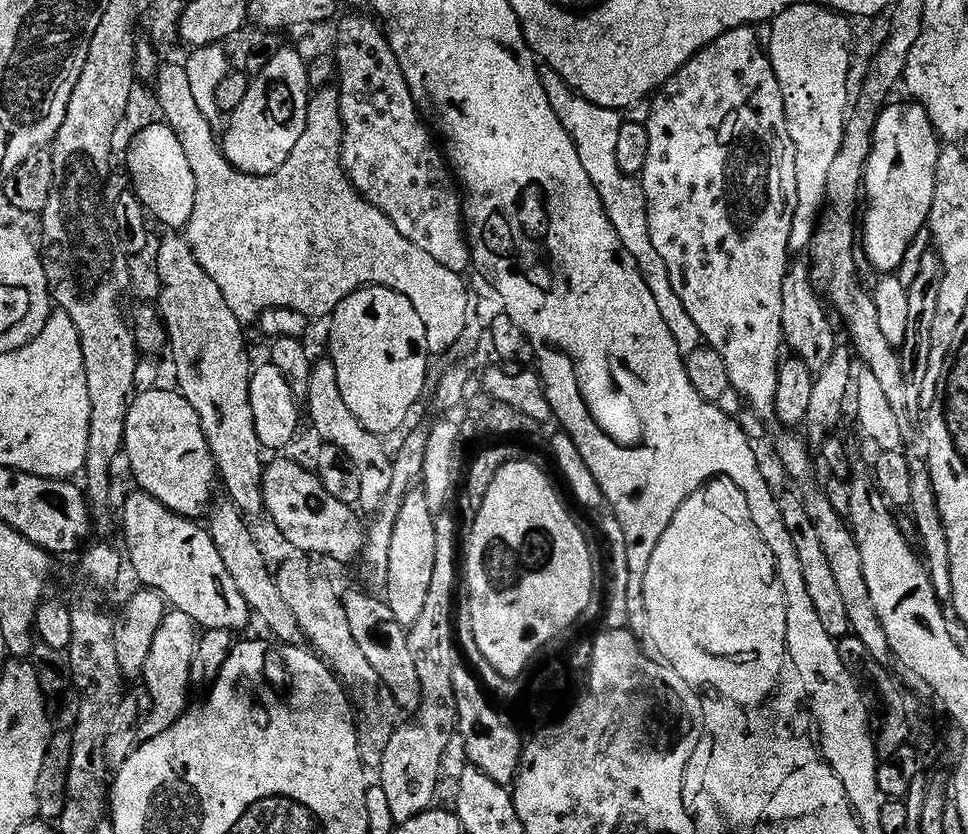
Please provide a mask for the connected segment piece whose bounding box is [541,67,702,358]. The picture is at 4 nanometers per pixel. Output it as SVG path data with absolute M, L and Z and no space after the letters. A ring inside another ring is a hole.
M545 67L541 71L541 80L543 82L544 89L546 90L547 101L550 102L551 108L555 112L555 116L562 122L563 128L570 134L572 140L575 143L575 148L578 150L579 162L582 164L582 168L586 171L587 177L590 180L590 184L598 190L600 201L603 204L603 208L607 212L607 217L610 218L611 224L614 226L616 233L619 234L619 240L623 253L629 258L635 261L636 268L640 270L642 276L648 276L650 274L658 274L664 270L664 288L660 288L660 278L650 278L646 284L650 289L650 294L654 295L656 302L658 302L659 309L662 311L664 320L670 326L671 333L674 334L674 342L678 343L679 352L682 353L685 358L692 357L691 355L696 353L700 340L702 344L702 328L701 325L695 320L695 317L689 316L688 311L683 308L680 299L676 296L672 288L672 282L670 282L668 268L663 258L656 252L648 252L648 250L654 250L652 240L650 238L649 226L647 222L647 200L645 198L645 192L641 181L636 178L631 178L625 175L621 168L617 164L617 146L618 137L621 133L621 126L624 123L622 114L617 109L611 109L606 107L596 106L579 96L579 94L573 92L560 77L556 71L549 67ZM644 266L652 268L654 272L647 272Z

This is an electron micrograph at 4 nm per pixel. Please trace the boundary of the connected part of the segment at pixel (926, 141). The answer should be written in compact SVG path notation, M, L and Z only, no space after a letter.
M909 102L910 104L894 104L889 103L887 107L883 109L877 118L876 128L872 134L872 152L869 154L868 163L864 168L864 177L862 181L862 189L868 195L868 209L864 212L864 220L862 216L862 226L864 222L864 252L868 255L868 260L877 268L880 274L892 274L897 271L895 269L907 258L908 254L913 251L913 244L925 231L928 223L928 215L931 214L931 206L934 202L935 194L935 167L938 166L939 152L941 148L941 141L938 139L936 128L931 122L931 118L928 116L927 110L919 102Z

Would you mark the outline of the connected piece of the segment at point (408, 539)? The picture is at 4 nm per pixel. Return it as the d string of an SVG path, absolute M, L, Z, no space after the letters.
M414 484L403 499L402 510L394 526L390 544L390 566L384 585L384 601L390 606L395 620L405 628L415 625L424 610L424 603L432 582L436 556L436 525L434 511L428 506L423 485Z

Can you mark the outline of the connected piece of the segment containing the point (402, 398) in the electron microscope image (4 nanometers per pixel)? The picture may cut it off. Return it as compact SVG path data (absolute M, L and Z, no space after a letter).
M361 287L349 294L332 313L330 327L327 329L328 336L334 336L334 330L338 338L346 338L344 330L350 330L352 332L350 336L364 338L364 356L356 356L356 364L364 364L364 382L356 386L356 380L336 381L342 390L342 398L350 406L354 415L360 419L360 423L365 426L375 426L374 431L377 436L388 438L391 432L398 431L400 427L403 429L409 423L408 415L424 392L424 383L428 380L428 360L430 360L426 327L422 326L422 320L418 318L418 313L410 300L402 294L388 288Z

